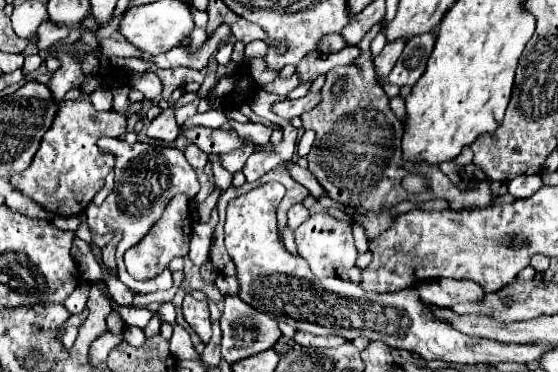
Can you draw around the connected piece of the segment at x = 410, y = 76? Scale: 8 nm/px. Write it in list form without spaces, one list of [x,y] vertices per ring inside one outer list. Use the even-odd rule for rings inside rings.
[[[435,32],[419,34],[417,38],[409,40],[405,44],[395,68],[387,76],[387,80],[397,86],[405,86],[405,84],[413,86],[425,72],[425,66],[433,52],[433,46],[435,46]]]

